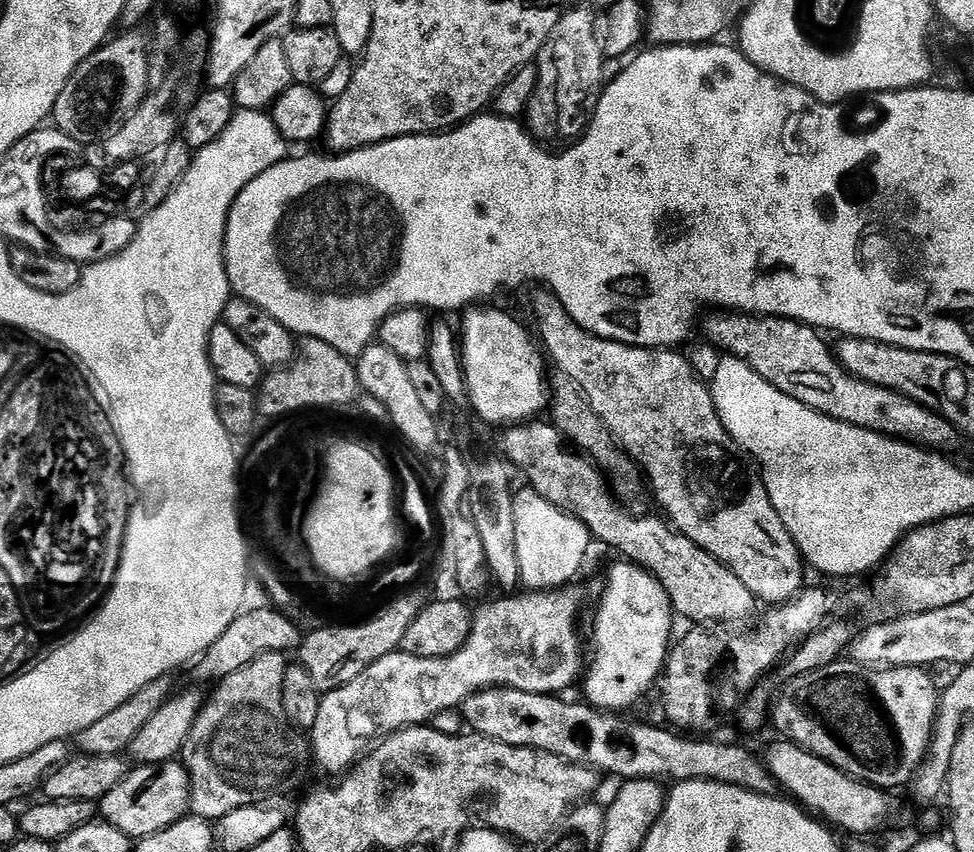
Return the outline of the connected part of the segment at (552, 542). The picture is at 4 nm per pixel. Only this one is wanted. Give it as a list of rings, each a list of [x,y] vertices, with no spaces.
[[[521,487],[514,499],[514,534],[518,542],[520,583],[528,590],[551,590],[573,583],[588,556],[588,527],[565,514],[530,487]]]

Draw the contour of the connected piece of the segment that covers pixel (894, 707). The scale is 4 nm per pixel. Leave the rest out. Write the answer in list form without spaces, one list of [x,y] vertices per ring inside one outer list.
[[[851,662],[827,664],[825,668],[819,668],[813,672],[807,672],[783,681],[785,684],[780,688],[780,700],[773,699],[770,704],[770,724],[773,724],[780,731],[777,733],[783,739],[789,740],[791,744],[798,745],[802,750],[806,750],[826,762],[830,762],[830,766],[834,766],[839,772],[845,772],[848,776],[853,776],[855,780],[861,780],[885,790],[900,788],[907,780],[909,783],[915,777],[916,769],[920,767],[920,761],[925,755],[932,727],[936,724],[938,687],[936,688],[935,682],[926,673],[924,668],[864,668],[860,664]]]

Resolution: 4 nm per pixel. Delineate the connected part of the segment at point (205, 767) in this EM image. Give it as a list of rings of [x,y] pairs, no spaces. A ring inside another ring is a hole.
[[[267,652],[211,689],[182,753],[192,783],[191,815],[218,822],[242,806],[264,804],[310,764],[309,737],[289,726],[282,710],[285,667],[285,653]]]

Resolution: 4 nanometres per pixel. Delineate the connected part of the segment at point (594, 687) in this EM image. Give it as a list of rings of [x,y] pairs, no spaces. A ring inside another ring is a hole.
[[[619,562],[608,572],[608,577],[604,580],[604,593],[600,596],[600,605],[596,608],[596,613],[592,616],[592,652],[590,648],[590,659],[586,664],[586,671],[582,676],[582,685],[584,684],[584,696],[583,699],[587,701],[591,707],[602,711],[611,712],[613,714],[627,713],[627,708],[632,708],[648,691],[652,688],[652,683],[661,679],[662,673],[666,667],[666,661],[668,653],[670,651],[670,645],[673,643],[674,635],[672,636],[672,620],[674,621],[674,609],[670,598],[666,594],[666,590],[662,586],[662,582],[658,582],[651,574],[644,568],[639,568],[631,562]]]

